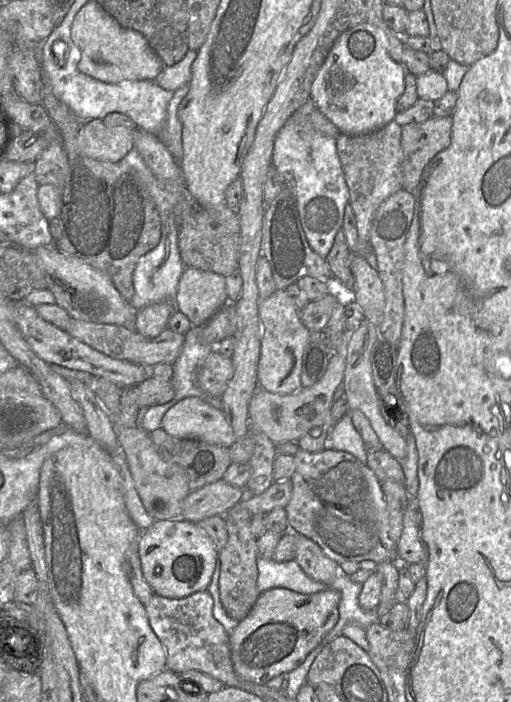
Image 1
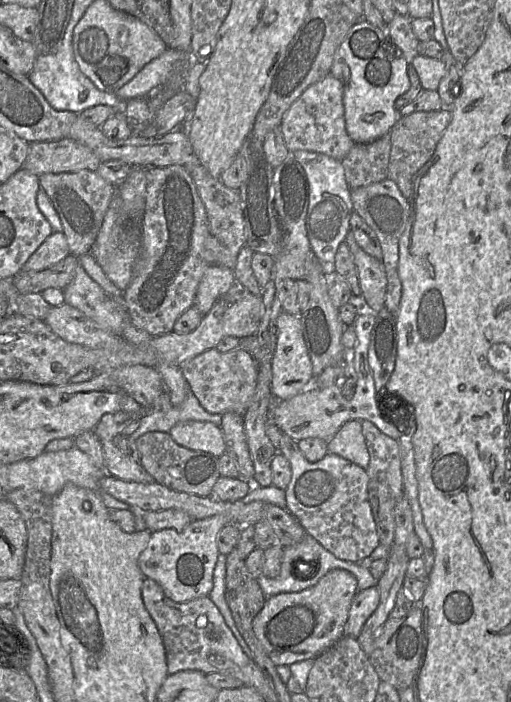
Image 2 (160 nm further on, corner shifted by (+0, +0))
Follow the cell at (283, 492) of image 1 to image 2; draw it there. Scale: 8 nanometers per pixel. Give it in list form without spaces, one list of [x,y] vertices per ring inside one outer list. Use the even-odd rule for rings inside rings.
[[[235,501],[226,514],[192,520],[181,529],[165,528],[152,532],[138,558],[144,578],[156,581],[165,595],[175,602],[207,596],[213,587],[213,571],[219,554],[216,542],[219,530],[226,524],[244,526],[263,520],[266,505],[262,501]]]

